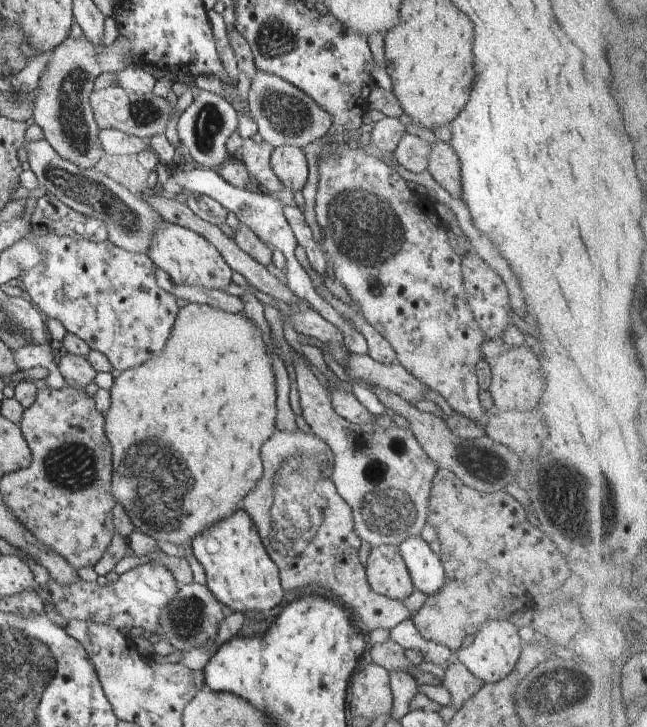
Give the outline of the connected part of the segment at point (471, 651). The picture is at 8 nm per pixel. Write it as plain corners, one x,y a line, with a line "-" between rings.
494,619
484,623
480,630
474,635
474,641
467,647
461,646
452,654
457,658
474,676
481,678
485,684
500,682
506,678
520,658
522,650
522,639
518,635
518,628
508,619

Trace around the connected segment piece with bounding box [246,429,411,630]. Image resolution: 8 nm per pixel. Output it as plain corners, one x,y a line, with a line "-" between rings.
276,429
262,446
261,459
266,482
268,472
274,470
274,510
246,512
253,518
270,558
278,565
283,589
296,590
318,582
348,610
352,608
350,612
356,612
368,630
391,630
410,618
411,612
403,601
374,592
368,582
365,567
358,559
363,542
355,531
353,510
331,479
335,454
328,444
314,432

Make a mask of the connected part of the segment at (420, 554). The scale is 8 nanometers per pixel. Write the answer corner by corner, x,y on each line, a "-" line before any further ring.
418,535
407,538
398,547
415,590
421,590
428,597
438,595
445,582
445,568
428,543

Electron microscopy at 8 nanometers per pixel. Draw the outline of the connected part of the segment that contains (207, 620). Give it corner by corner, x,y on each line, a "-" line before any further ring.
196,582
181,585
176,596
161,612
160,636
181,652
204,646
210,638
216,636
220,622
225,619
225,612
220,603
207,586

